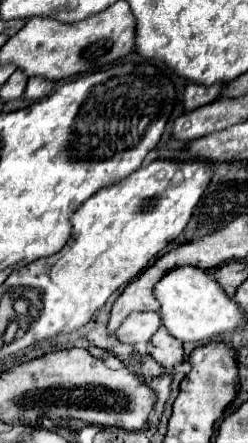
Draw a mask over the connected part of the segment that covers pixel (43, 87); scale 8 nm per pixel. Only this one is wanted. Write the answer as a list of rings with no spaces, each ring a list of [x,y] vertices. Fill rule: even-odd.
[[[33,76],[33,78],[29,78],[27,90],[25,90],[25,98],[27,100],[41,100],[41,98],[49,96],[51,90],[53,90],[53,82],[51,80],[41,78],[41,76]]]

